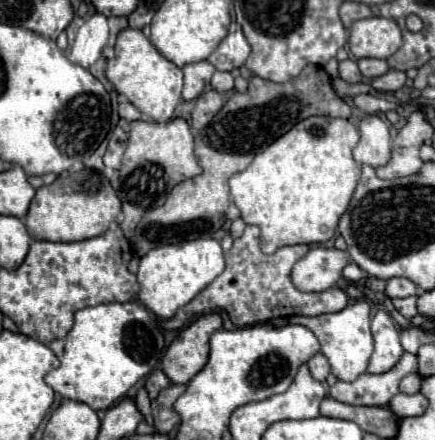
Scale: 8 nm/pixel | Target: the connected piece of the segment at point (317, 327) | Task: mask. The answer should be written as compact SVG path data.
M359 299L355 303L349 303L345 309L337 311L337 313L323 313L317 317L291 317L291 323L299 323L305 325L309 331L313 331L313 335L319 339L321 343L321 353L329 359L331 365L331 373L341 379L341 381L353 381L355 377L359 377L369 363L369 357L373 353L373 337L369 331L369 323L371 323L371 309L369 303Z

